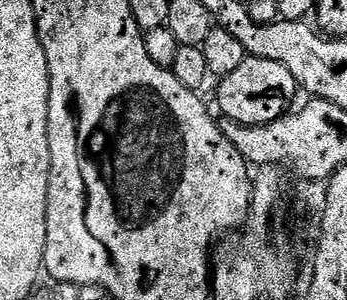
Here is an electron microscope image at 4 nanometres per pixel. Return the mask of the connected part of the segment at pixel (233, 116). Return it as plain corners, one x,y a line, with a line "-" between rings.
245,57
233,73
222,76
219,83
219,107
223,110
221,113
223,119
231,119
235,123
244,123
252,127
253,125
265,125
269,121
277,121
282,115
288,114
292,110
297,88
293,81
293,73
285,69
277,61
265,61
264,59
253,59

